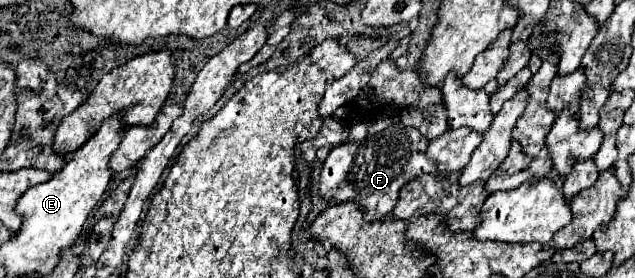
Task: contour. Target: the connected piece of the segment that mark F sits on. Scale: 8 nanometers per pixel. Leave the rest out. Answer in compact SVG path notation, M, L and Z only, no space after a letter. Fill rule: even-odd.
M393 123L377 135L369 135L361 143L339 145L325 159L319 185L321 197L337 203L345 203L349 199L355 201L365 209L365 221L385 217L393 211L393 205L397 205L401 185L425 173L435 173L437 165L425 157L427 145L429 141L425 141L425 135L419 133L419 129L401 123Z

